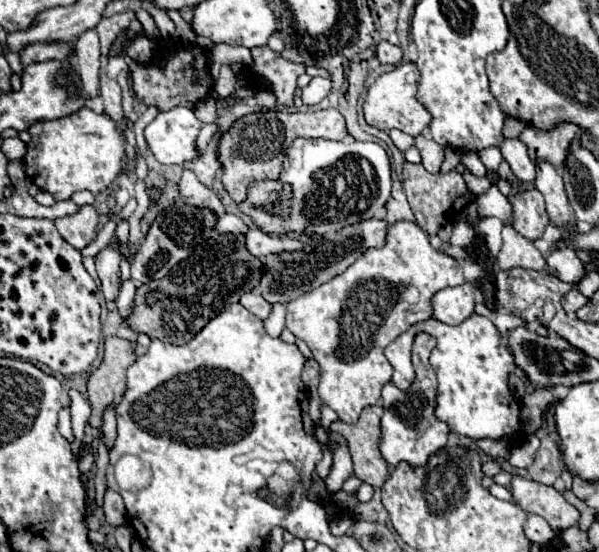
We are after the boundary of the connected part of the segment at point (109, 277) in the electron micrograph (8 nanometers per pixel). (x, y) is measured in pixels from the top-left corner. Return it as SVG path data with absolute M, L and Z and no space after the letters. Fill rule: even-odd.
M117 244L103 248L95 256L97 264L97 276L101 280L101 290L105 294L105 300L113 302L119 296L119 286L121 286L121 270L119 270L121 256L117 252Z

